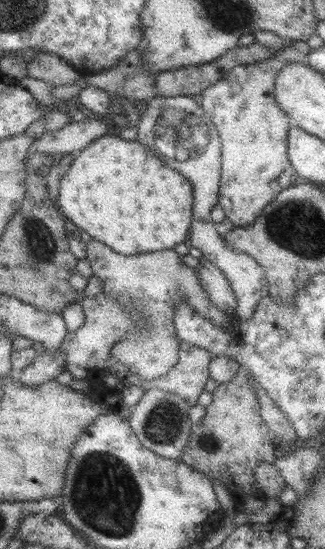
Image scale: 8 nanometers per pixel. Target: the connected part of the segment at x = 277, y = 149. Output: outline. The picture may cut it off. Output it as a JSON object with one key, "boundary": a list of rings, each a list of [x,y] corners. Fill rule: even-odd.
{"boundary":[[[281,50],[271,53],[263,60],[253,64],[237,65],[225,78],[213,82],[201,92],[201,108],[210,118],[219,136],[220,147],[220,189],[218,202],[225,214],[235,227],[246,227],[253,224],[257,216],[273,202],[276,194],[284,188],[301,182],[295,169],[290,165],[287,154],[287,130],[291,125],[288,116],[273,100],[273,85],[277,73],[289,62],[281,56]]]}

